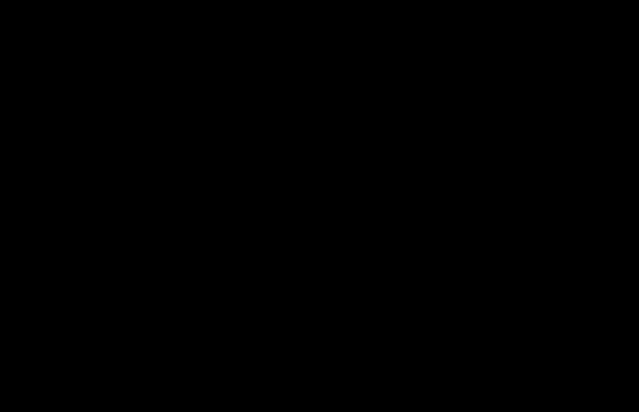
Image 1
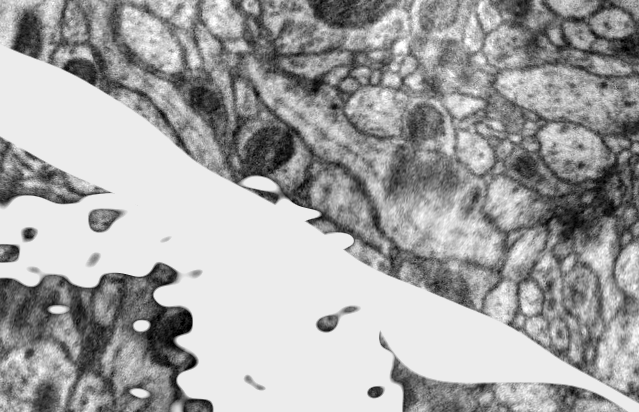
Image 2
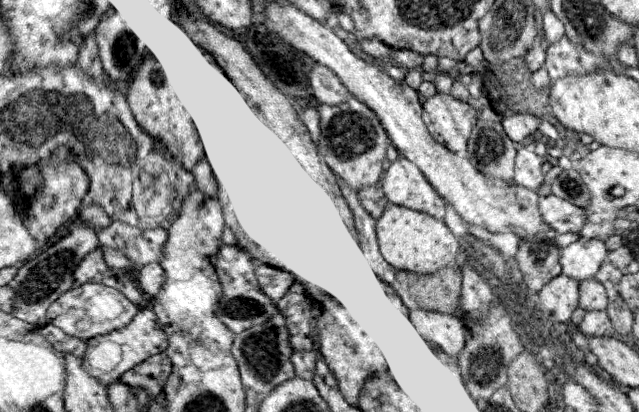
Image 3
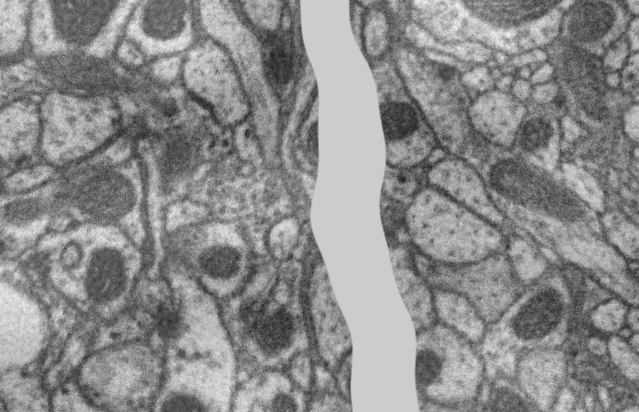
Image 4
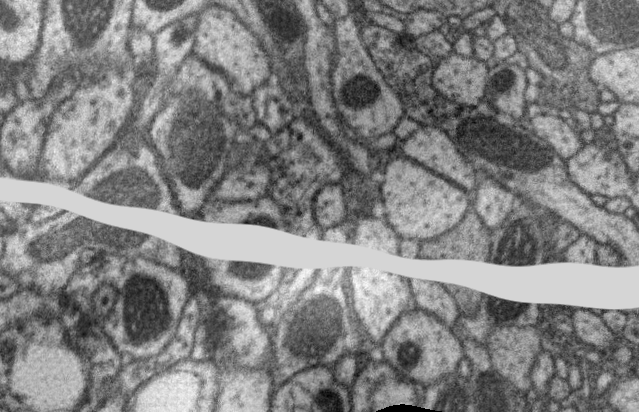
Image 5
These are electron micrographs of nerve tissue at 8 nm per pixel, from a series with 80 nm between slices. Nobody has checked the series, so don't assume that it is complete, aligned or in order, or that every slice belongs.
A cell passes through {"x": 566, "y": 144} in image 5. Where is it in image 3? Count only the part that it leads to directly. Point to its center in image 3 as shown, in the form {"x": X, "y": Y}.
{"x": 527, "y": 167}

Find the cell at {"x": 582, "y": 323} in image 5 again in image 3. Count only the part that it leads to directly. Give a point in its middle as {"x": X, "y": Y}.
{"x": 623, "y": 365}

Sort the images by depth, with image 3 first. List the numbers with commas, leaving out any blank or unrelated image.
3, 2, 4, 5

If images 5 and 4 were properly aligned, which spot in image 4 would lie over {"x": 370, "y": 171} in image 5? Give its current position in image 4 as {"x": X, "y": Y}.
{"x": 397, "y": 190}

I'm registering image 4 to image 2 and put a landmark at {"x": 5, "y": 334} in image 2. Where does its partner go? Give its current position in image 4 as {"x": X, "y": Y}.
{"x": 84, "y": 206}

